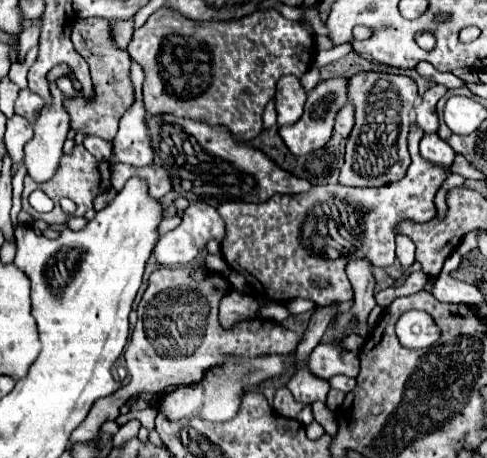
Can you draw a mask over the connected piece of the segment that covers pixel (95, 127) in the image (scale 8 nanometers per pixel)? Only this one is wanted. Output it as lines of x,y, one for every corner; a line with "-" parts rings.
78,19
72,25
71,41
75,51
91,65
95,83
95,97
91,101
78,100
78,97
65,101
71,119
71,129
113,141
119,129
119,119
135,103
135,91
129,79
131,57
127,51
115,51
115,43
111,43
111,25
107,19

